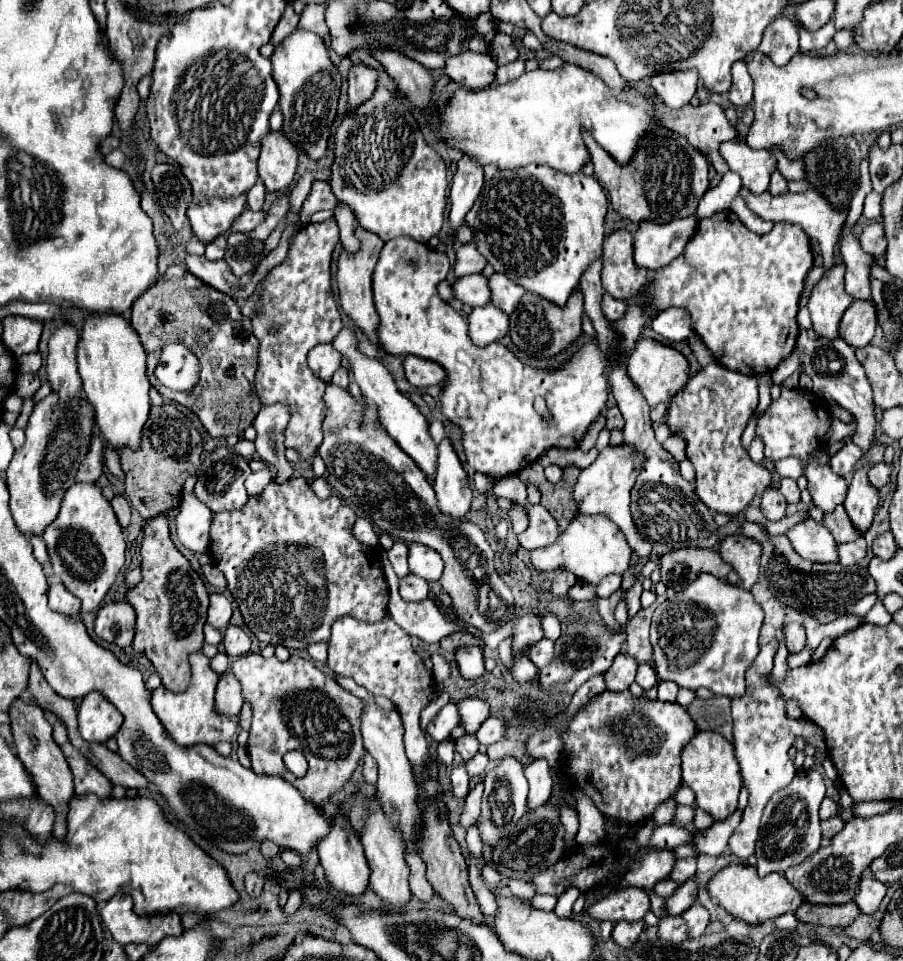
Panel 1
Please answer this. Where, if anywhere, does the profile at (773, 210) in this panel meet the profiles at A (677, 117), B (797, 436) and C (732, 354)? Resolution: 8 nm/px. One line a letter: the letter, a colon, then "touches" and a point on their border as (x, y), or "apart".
A: apart
B: apart
C: touches (795, 224)

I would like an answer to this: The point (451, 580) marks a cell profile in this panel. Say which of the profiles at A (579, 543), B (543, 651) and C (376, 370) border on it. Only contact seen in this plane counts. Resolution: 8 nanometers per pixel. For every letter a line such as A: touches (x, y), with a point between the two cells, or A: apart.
A: apart
B: apart
C: touches (403, 450)

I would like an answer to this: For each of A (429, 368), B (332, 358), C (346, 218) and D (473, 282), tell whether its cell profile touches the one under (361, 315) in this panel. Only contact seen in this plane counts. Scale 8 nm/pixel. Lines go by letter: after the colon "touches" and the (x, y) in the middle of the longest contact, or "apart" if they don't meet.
A: apart
B: apart
C: touches (356, 239)
D: apart

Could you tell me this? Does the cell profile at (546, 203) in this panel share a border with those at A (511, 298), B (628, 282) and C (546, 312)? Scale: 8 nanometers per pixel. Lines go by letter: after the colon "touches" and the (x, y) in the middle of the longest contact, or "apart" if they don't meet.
A: touches (511, 280)
B: touches (602, 246)
C: touches (549, 300)

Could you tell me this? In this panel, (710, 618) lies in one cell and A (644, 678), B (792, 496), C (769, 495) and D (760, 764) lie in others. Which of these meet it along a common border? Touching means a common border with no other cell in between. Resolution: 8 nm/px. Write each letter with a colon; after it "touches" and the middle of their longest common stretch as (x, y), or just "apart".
A: touches (655, 672)
B: apart
C: apart
D: touches (745, 675)

